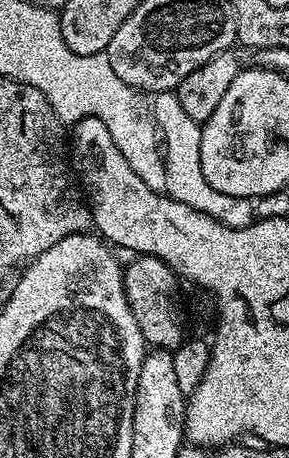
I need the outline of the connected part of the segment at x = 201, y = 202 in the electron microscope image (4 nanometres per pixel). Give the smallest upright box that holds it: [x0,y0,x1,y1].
[151,92,255,227]

